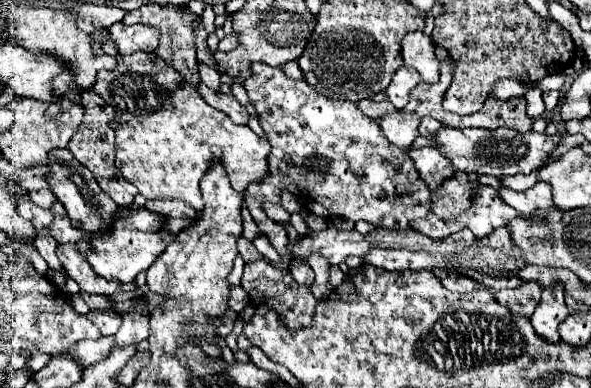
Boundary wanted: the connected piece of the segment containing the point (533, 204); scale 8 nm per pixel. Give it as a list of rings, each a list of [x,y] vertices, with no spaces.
[[[537,182],[535,186],[523,192],[515,192],[505,186],[501,186],[497,192],[511,208],[515,208],[521,214],[537,214],[539,210],[543,210],[543,218],[545,218],[545,212],[553,206],[551,186],[547,182]]]

